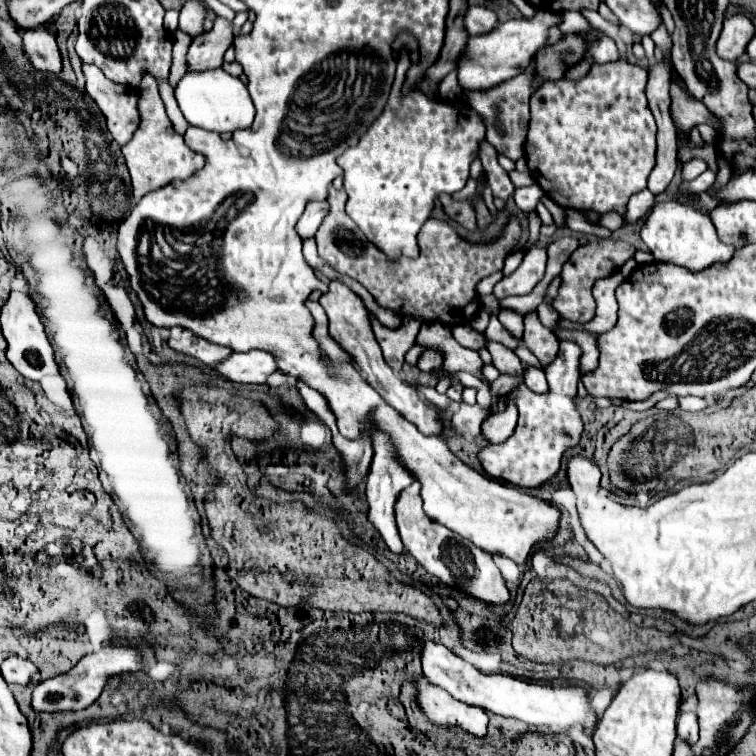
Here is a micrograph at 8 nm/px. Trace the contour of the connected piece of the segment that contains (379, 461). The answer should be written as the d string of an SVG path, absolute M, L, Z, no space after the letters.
M374 434L374 460L368 472L368 482L366 482L366 502L368 502L368 520L370 524L380 532L384 544L388 546L388 550L392 554L408 554L400 536L398 536L398 528L396 528L396 516L394 516L394 506L396 506L396 498L400 496L400 490L404 490L406 486L410 486L414 482L412 474L408 474L408 470L404 470L396 458L392 456L392 446L388 442L388 438L384 434Z

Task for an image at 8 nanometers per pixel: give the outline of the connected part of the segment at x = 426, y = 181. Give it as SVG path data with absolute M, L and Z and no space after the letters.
M406 56L397 60L390 98L382 114L374 120L374 124L360 138L360 142L348 148L338 158L338 164L344 168L344 190L348 194L346 212L364 232L364 236L376 248L380 248L390 262L402 256L418 258L416 234L426 222L426 218L430 216L430 210L434 206L438 192L456 192L464 188L470 162L476 156L478 142L484 138L484 132L486 132L482 118L466 104L452 106L442 100L434 102L420 92L408 92L402 98L400 88L403 87L408 66L410 66L410 60Z

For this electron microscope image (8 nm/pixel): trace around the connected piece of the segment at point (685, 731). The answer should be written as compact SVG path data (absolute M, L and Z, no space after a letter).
M692 698L690 704L686 704L686 706L680 710L680 716L678 716L678 722L676 722L678 740L696 742L696 738L698 738L698 718L696 718L694 706L696 706L696 700Z

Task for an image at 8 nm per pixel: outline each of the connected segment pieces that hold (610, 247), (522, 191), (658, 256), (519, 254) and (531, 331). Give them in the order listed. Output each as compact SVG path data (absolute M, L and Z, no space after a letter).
M598 238L598 240L592 240L584 246L578 246L572 256L568 258L568 262L562 266L562 286L560 286L560 292L558 292L558 298L554 300L554 308L560 312L562 318L570 320L570 322L576 322L576 324L586 324L594 318L594 310L596 310L596 302L592 298L592 286L594 286L594 280L596 278L602 278L602 276L610 276L612 272L620 270L622 264L626 262L626 256L634 256L636 254L636 248L628 242L622 242L622 240L612 240L612 238Z
M532 184L528 188L516 188L512 198L516 206L524 213L534 212L538 204L538 198L542 196L544 192L540 190L538 184Z
M676 200L656 204L640 230L640 236L650 248L656 262L672 262L688 270L704 270L714 262L728 262L734 254L734 246L720 242L716 228L712 226L712 220L708 216L696 212L690 206L682 206Z
M524 250L512 252L512 254L506 258L506 262L504 262L504 276L508 276L508 274L522 262L522 258L524 258Z
M530 312L524 316L524 336L522 342L530 348L530 352L538 358L540 366L546 368L558 354L558 338L552 330L544 328L536 316L536 312Z

